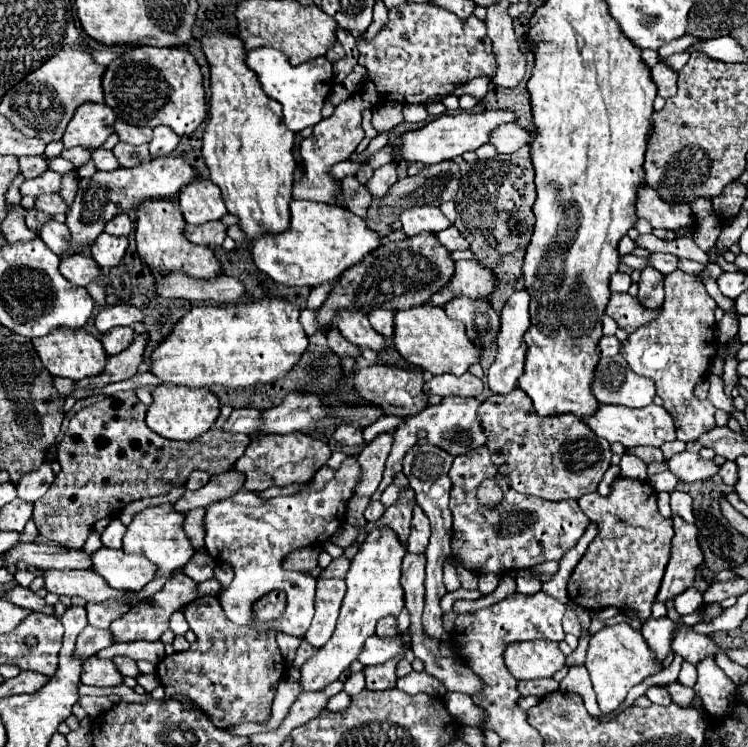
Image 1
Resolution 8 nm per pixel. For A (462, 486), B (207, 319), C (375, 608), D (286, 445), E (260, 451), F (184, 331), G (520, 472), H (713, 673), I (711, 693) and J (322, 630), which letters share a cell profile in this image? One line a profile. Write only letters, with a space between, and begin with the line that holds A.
A
B F
C
D E
G
H I
J

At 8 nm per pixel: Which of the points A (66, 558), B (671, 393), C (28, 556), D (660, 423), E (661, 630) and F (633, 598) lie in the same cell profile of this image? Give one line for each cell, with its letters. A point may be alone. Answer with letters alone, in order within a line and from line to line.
A C
B
D
E
F

